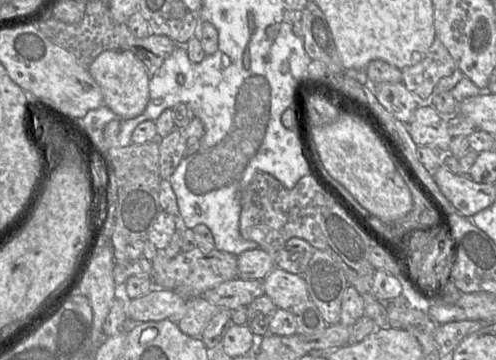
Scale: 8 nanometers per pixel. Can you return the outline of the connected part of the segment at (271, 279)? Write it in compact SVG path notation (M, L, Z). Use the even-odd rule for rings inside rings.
M278 267L263 279L263 285L264 295L268 296L278 309L290 310L293 305L309 298L303 277Z

